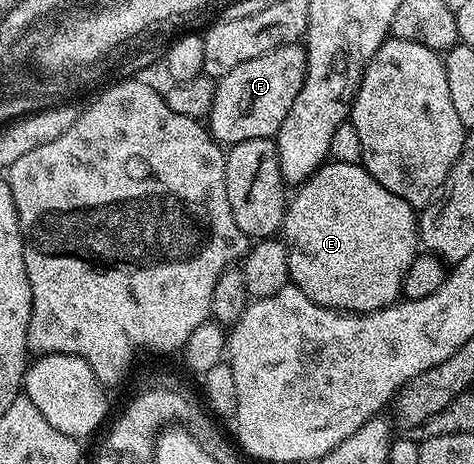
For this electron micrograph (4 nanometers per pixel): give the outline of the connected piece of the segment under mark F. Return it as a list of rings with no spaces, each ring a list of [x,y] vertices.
[[[301,43],[280,46],[276,50],[268,50],[268,54],[260,54],[260,58],[240,62],[240,66],[228,70],[228,74],[224,74],[214,85],[212,110],[208,117],[211,136],[223,146],[248,142],[248,138],[273,137],[280,130],[284,118],[288,118],[288,110],[292,110],[292,102],[296,102],[296,94],[300,94],[305,77],[306,50]]]

